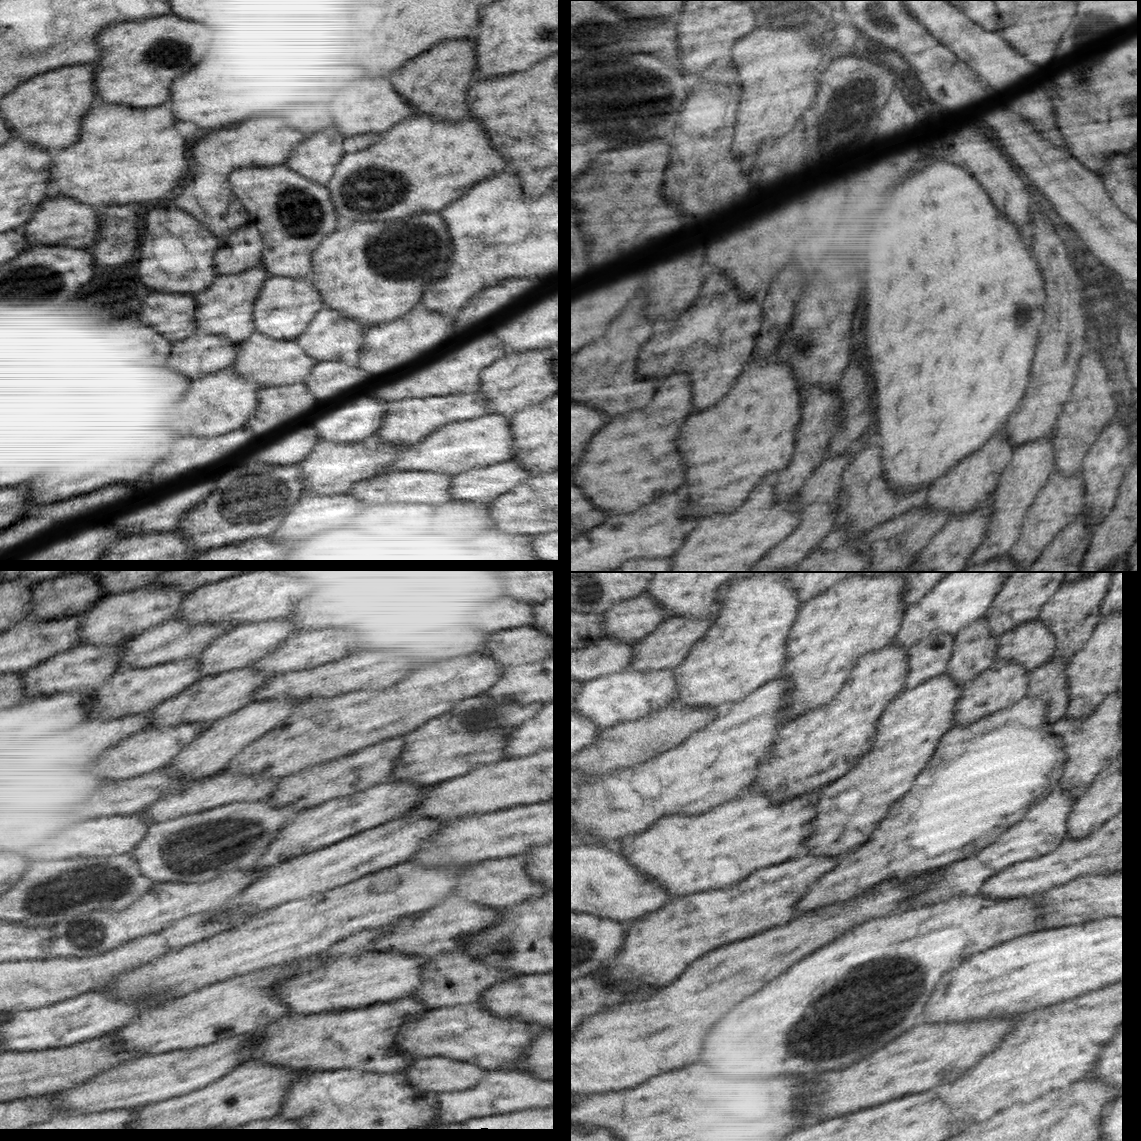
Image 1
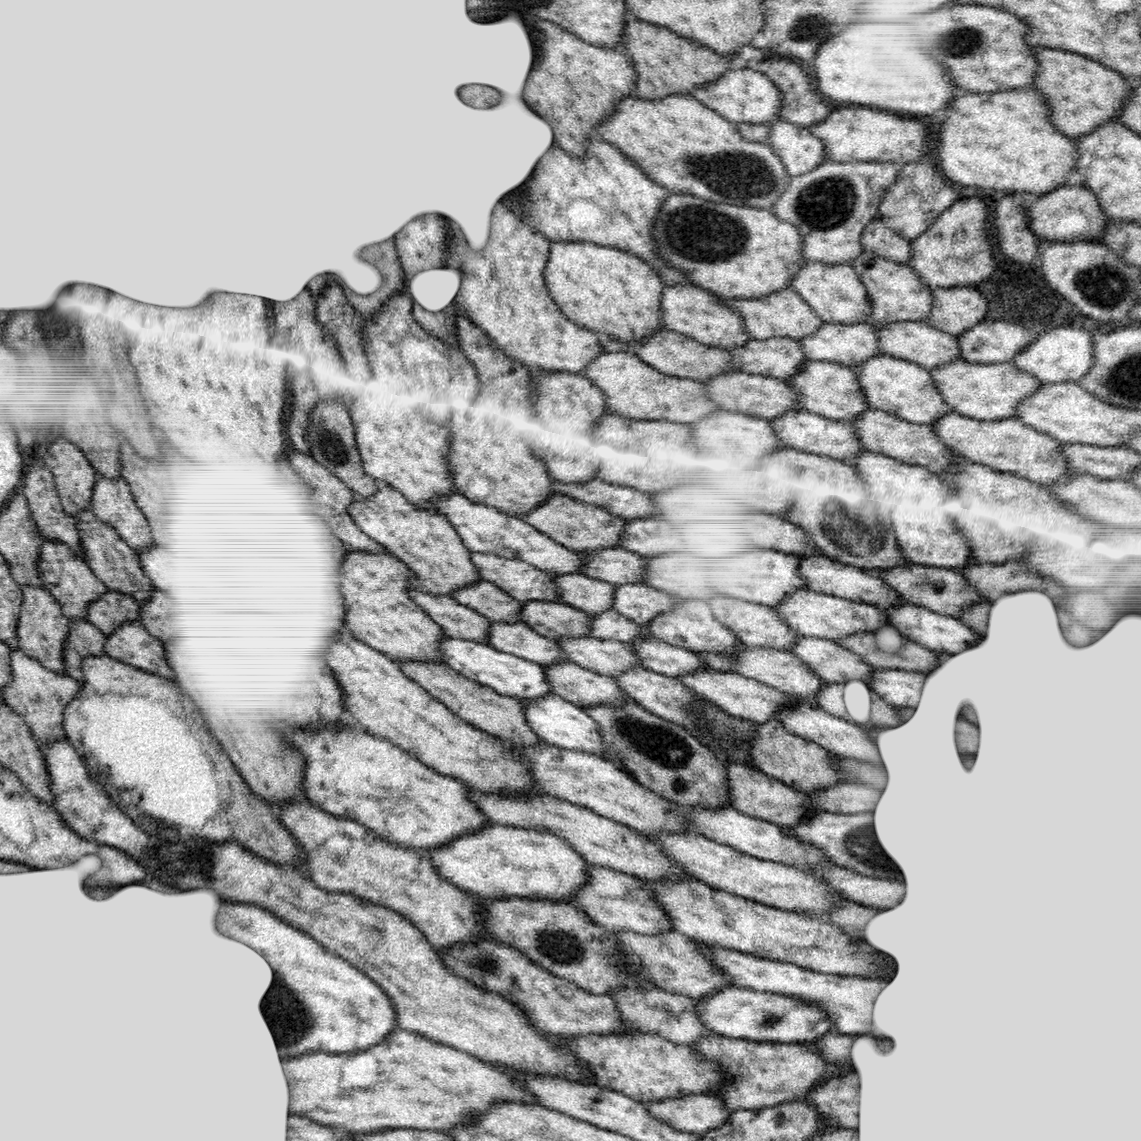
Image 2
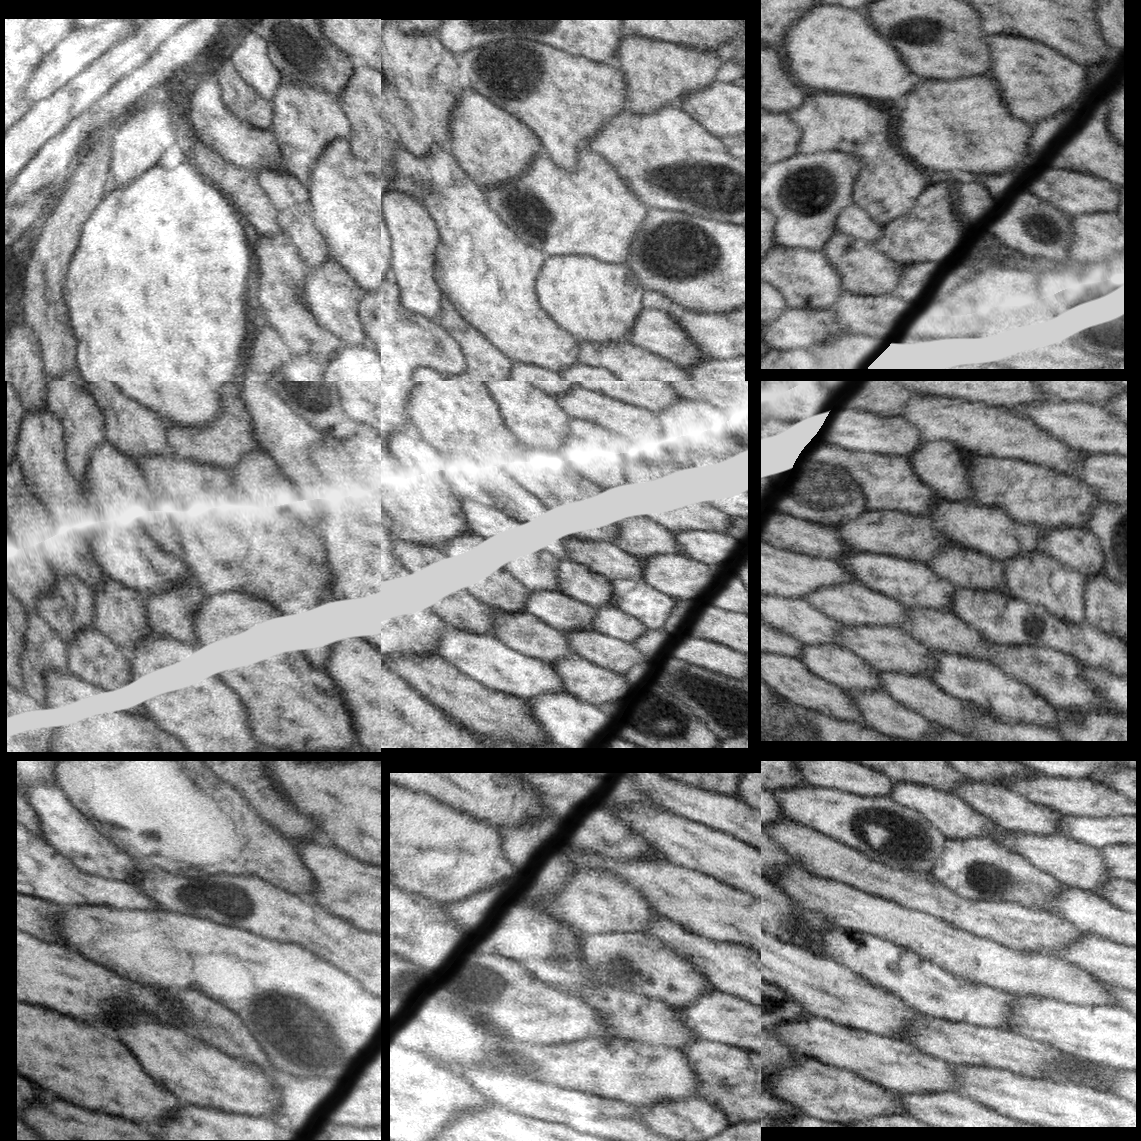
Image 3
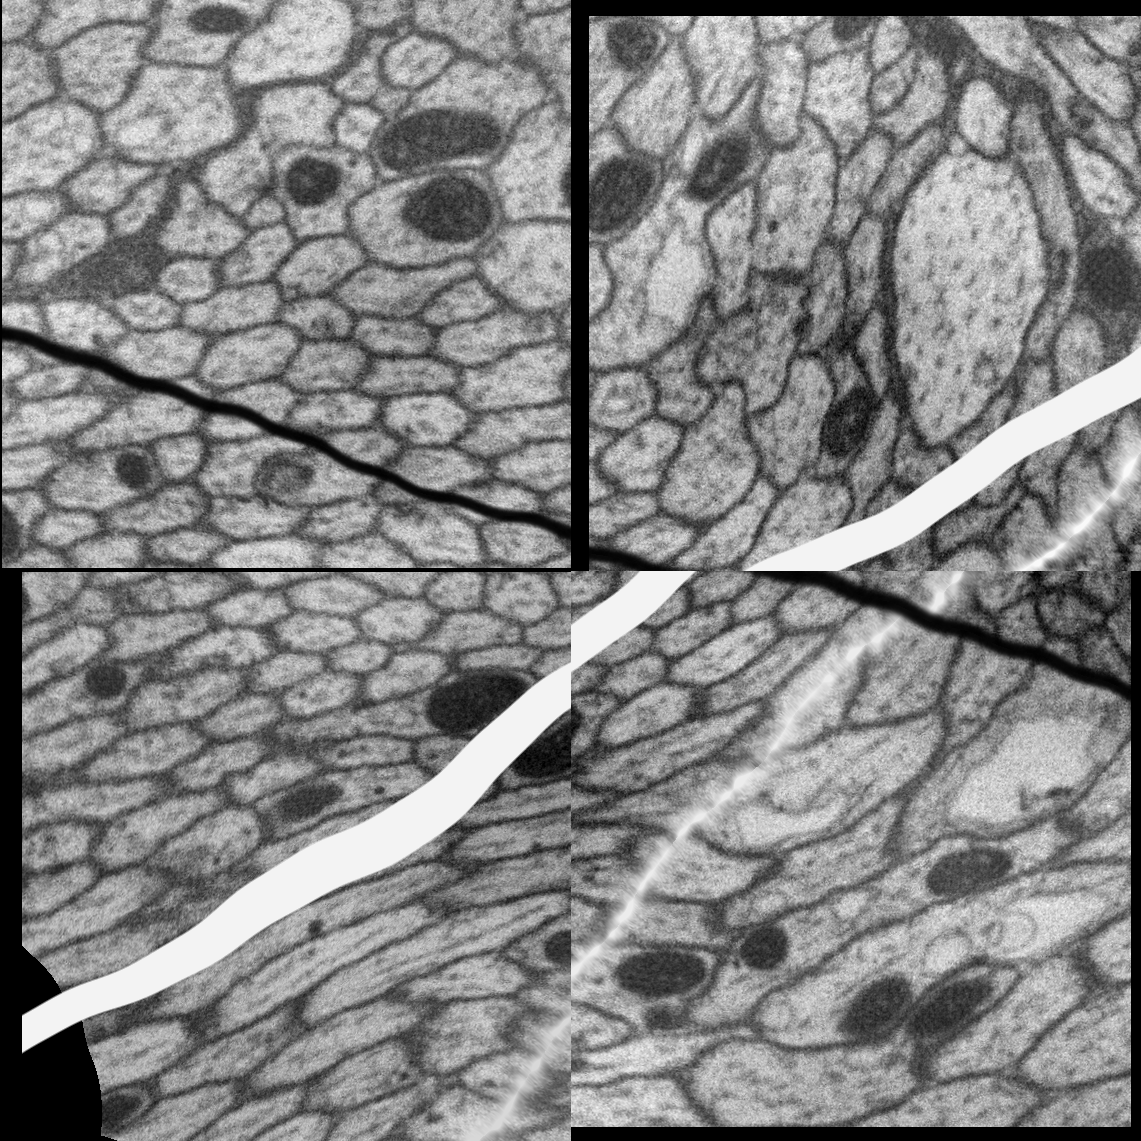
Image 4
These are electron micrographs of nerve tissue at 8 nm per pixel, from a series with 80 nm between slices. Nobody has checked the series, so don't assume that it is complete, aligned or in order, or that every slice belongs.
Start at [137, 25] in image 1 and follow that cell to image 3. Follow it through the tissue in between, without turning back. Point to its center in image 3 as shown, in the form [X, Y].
[940, 37]

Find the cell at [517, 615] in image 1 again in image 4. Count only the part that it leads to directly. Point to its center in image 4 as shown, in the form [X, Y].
[589, 585]

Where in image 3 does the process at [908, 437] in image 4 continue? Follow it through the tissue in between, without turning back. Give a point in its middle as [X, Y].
[231, 435]

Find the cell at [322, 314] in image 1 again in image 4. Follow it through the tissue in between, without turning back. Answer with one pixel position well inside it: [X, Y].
[377, 290]

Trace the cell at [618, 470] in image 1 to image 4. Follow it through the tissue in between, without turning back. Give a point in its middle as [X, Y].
[719, 463]

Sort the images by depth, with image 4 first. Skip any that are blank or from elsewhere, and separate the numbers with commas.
4, 3, 2, 1

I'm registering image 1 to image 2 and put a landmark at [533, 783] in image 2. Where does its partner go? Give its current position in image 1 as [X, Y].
[606, 802]

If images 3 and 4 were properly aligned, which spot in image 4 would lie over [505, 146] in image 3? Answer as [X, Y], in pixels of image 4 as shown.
[630, 127]

